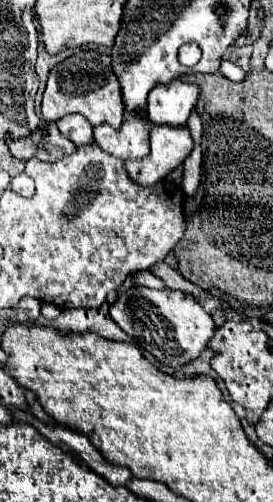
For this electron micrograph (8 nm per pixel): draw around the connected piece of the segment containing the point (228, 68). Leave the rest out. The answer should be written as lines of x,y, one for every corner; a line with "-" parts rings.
222,61
222,65
220,65
220,73
224,75
224,77
228,77
228,79
232,79
232,81
242,81
244,79
244,71
242,71
242,67
238,67
236,63
232,63
232,61

